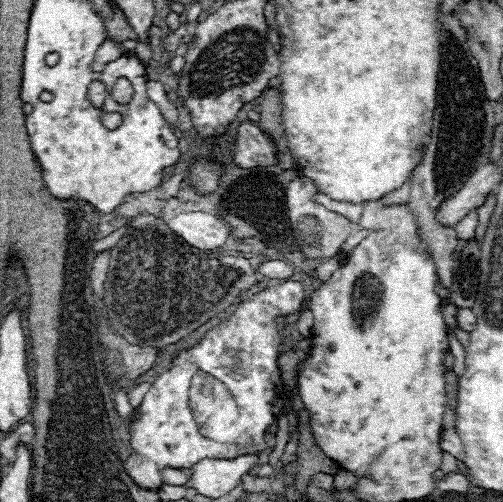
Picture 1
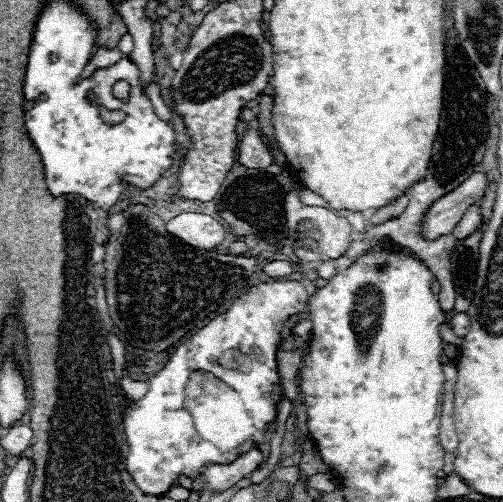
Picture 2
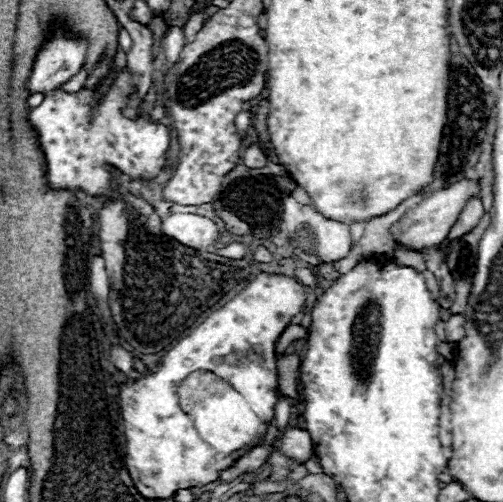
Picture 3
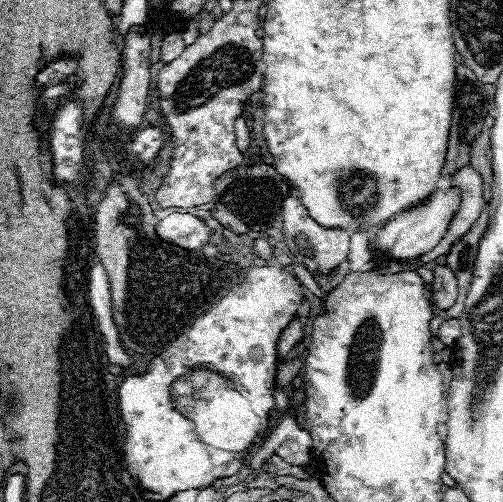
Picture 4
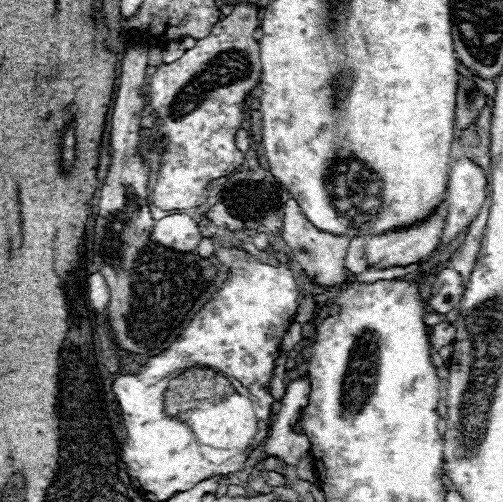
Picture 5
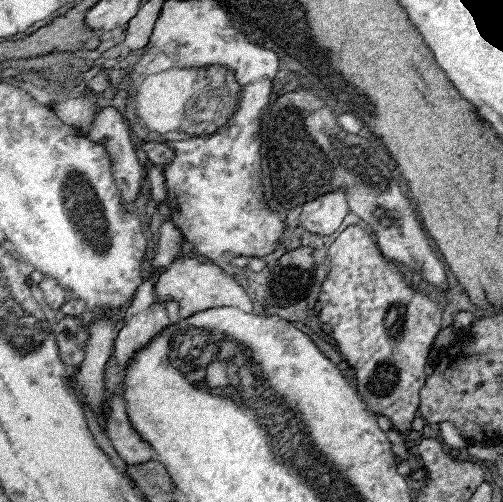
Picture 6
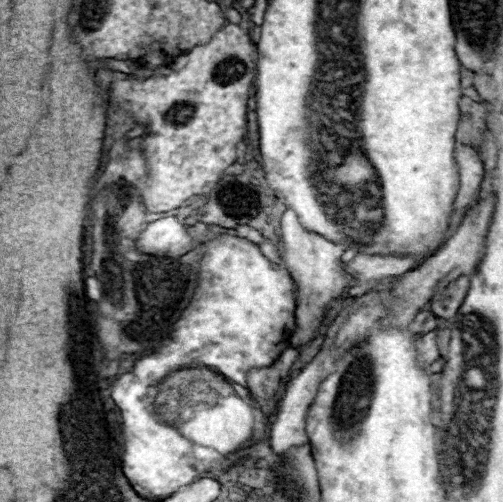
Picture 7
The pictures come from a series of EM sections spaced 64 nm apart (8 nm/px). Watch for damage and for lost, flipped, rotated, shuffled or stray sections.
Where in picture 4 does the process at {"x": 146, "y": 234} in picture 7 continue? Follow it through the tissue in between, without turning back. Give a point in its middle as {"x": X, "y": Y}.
{"x": 190, "y": 233}

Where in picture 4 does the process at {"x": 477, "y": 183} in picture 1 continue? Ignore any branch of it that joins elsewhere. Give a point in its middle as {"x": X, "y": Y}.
{"x": 417, "y": 231}

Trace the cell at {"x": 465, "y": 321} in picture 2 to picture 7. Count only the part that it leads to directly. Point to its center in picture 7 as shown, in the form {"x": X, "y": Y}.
{"x": 428, "y": 351}

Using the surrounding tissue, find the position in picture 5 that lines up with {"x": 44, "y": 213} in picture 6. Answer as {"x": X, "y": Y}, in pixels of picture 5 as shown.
{"x": 390, "y": 410}

